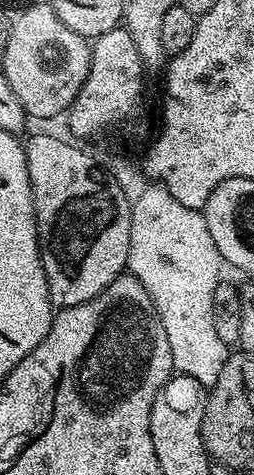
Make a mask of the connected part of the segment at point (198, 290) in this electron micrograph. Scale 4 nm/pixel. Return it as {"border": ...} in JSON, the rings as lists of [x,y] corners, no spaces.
{"border":[[[162,185],[148,186],[148,190],[134,195],[131,204],[127,270],[143,285],[145,292],[149,292],[157,308],[165,336],[169,336],[169,352],[173,352],[175,370],[193,376],[203,387],[210,388],[217,384],[217,376],[221,376],[221,368],[229,353],[229,346],[221,342],[214,328],[214,290],[221,281],[221,259],[217,244],[213,244],[213,236],[209,236],[209,224],[205,224],[200,211],[185,208],[185,204],[171,196]]]}

